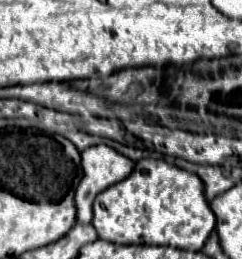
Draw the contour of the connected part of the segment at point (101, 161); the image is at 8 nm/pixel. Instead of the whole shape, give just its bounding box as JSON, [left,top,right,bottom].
[76,144,134,224]

